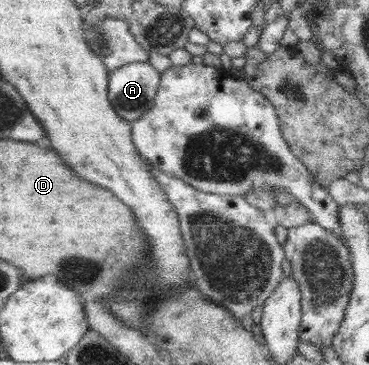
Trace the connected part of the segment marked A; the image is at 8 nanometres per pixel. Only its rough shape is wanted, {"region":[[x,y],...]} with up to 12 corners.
{"region":[[148,62],[111,71],[109,97],[130,123],[154,106],[161,78]]}

